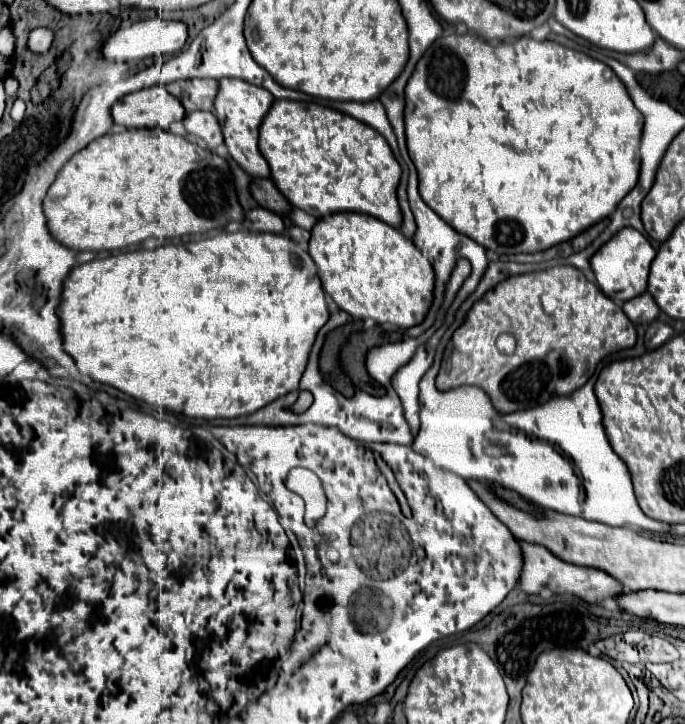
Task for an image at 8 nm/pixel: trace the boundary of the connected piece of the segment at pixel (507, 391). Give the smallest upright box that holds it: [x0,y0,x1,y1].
[436,265,636,413]

